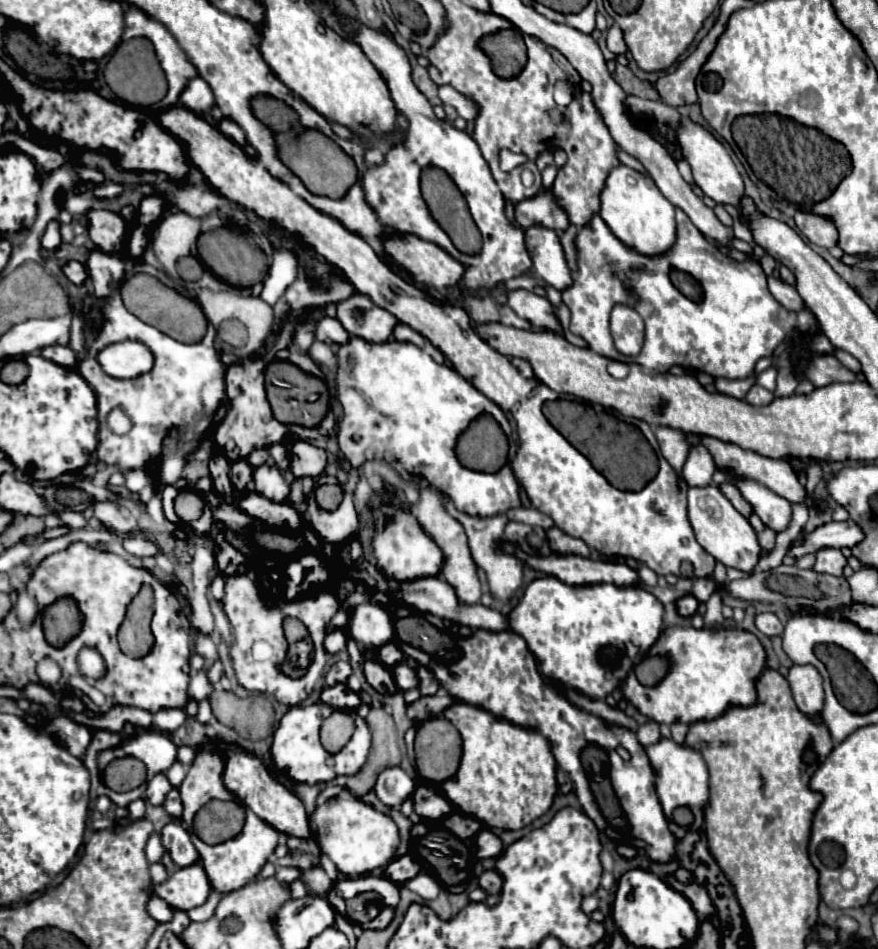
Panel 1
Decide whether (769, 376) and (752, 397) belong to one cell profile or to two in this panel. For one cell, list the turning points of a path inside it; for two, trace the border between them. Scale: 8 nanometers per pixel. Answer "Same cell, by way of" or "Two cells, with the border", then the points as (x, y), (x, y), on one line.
Two cells, with the border (756, 383), (759, 384), (759, 386), (762, 386), (763, 388), (766, 388), (767, 390), (770, 390), (771, 392), (775, 393)

